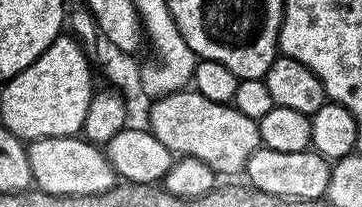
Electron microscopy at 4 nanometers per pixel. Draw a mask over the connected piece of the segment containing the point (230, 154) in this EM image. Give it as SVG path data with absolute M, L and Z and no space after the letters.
M194 89L158 96L151 105L149 127L151 135L157 137L165 149L176 156L201 161L220 176L235 175L238 171L240 174L261 145L256 120L245 117L234 105L209 101L209 97L201 97Z

